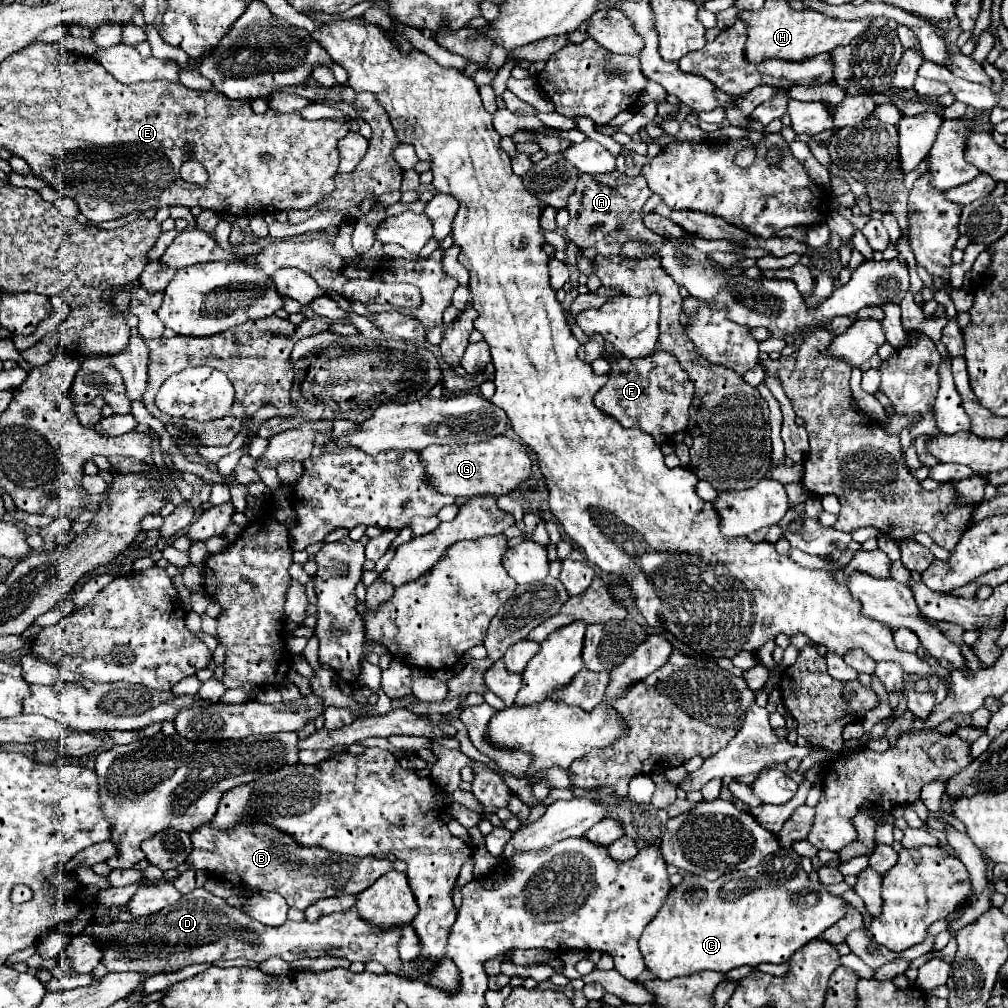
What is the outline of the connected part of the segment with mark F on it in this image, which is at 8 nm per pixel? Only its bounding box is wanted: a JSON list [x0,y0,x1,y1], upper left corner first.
[594,348,694,446]

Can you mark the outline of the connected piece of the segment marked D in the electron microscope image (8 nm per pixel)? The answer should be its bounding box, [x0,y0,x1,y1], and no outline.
[84,888,404,976]

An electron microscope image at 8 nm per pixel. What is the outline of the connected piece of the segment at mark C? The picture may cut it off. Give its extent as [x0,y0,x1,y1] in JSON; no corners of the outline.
[640,850,850,980]

